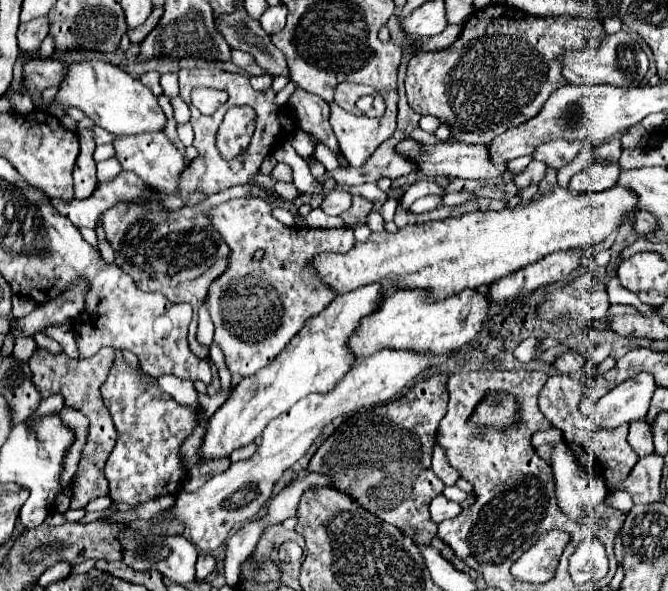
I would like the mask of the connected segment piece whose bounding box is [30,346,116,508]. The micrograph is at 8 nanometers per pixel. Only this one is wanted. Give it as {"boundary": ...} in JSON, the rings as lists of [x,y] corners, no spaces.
{"boundary":[[[104,346],[94,354],[90,360],[72,360],[64,352],[62,354],[50,354],[46,348],[38,348],[30,358],[30,370],[32,370],[32,382],[42,394],[42,398],[48,398],[52,394],[60,394],[64,398],[64,406],[74,408],[82,412],[90,420],[88,428],[88,440],[80,454],[80,464],[74,474],[72,484],[72,504],[70,508],[84,508],[90,500],[98,496],[108,496],[108,480],[104,476],[104,464],[108,460],[108,454],[112,452],[112,446],[116,444],[116,430],[112,426],[112,418],[108,414],[108,408],[102,402],[100,386],[106,380],[110,366],[114,360],[114,350],[110,346]]]}

